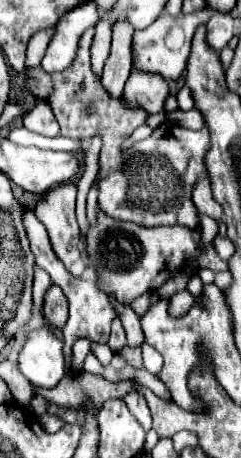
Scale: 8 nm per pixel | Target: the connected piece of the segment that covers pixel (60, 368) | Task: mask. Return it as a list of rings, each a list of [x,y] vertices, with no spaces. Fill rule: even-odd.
[[[47,327],[35,329],[27,335],[27,341],[19,353],[19,369],[21,373],[37,387],[55,387],[65,377],[65,353],[61,335],[51,333]]]

